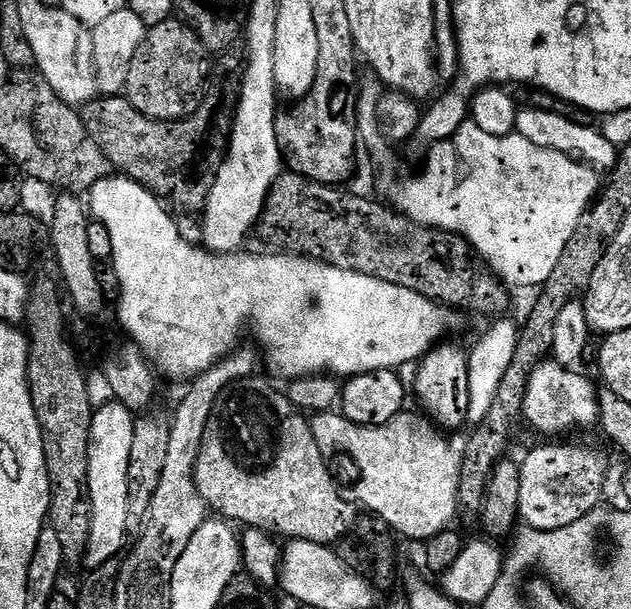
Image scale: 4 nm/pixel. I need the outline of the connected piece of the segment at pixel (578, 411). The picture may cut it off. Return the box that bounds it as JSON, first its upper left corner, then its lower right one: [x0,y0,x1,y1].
[524,359,598,433]

